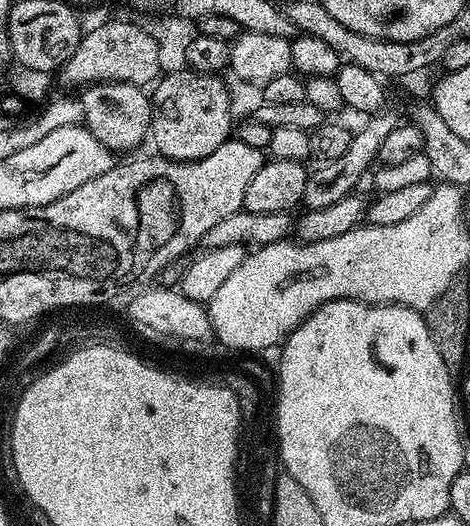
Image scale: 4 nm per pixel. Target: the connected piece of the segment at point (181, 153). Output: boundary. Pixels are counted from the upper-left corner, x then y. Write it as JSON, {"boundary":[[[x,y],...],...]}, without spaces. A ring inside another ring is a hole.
{"boundary":[[[180,70],[171,72],[169,76],[166,74],[152,88],[151,102],[154,108],[151,143],[157,146],[156,154],[160,158],[190,163],[211,157],[211,153],[215,153],[215,149],[219,149],[219,145],[226,143],[234,134],[233,103],[229,100],[229,91],[221,75]]]}

